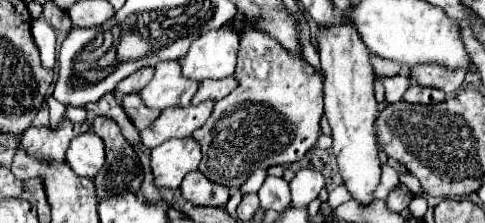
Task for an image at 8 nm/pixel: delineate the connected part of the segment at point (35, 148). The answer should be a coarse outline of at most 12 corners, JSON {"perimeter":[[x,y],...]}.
{"perimeter":[[91,121],[35,127],[21,147],[39,159],[65,159],[69,141],[91,129]]}

